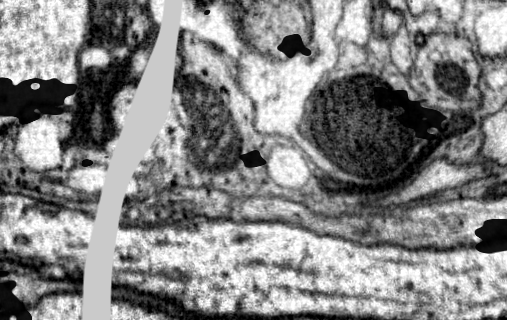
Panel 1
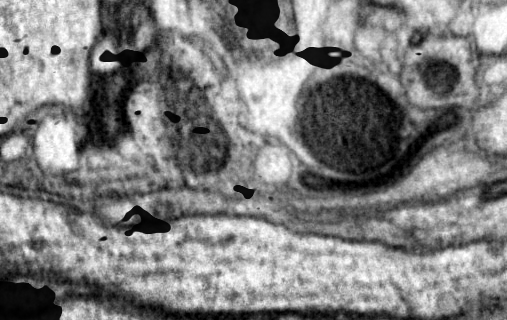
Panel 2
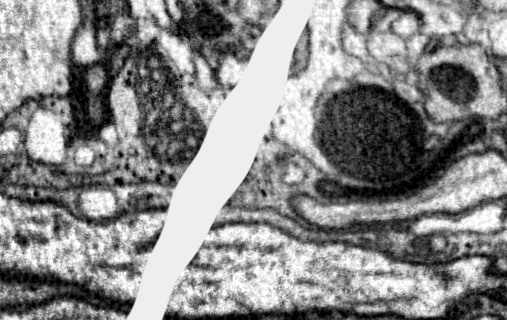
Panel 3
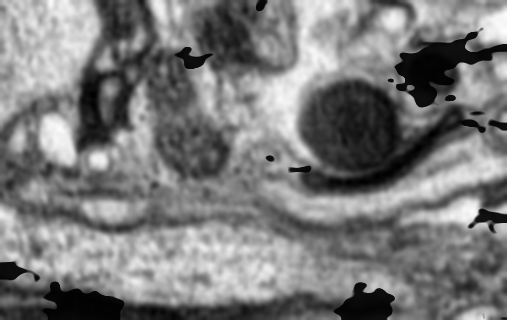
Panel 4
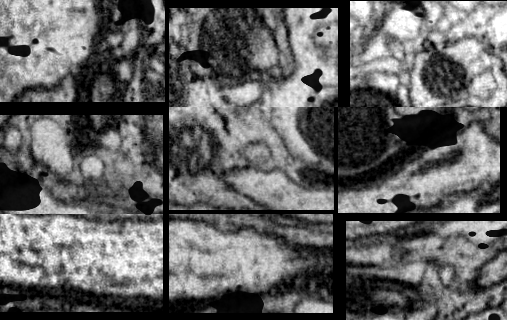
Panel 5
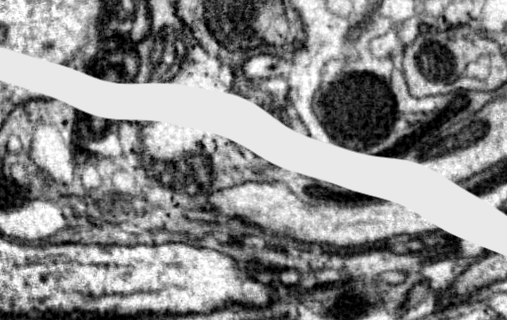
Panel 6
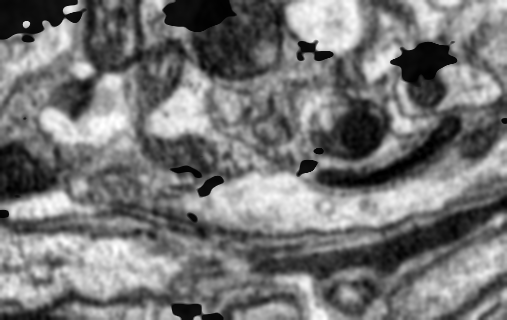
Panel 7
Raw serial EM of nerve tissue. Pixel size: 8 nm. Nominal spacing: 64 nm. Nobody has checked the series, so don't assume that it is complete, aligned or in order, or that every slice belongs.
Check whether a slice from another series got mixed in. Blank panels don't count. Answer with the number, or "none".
none

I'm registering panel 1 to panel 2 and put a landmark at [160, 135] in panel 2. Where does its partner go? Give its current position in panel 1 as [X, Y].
[175, 138]

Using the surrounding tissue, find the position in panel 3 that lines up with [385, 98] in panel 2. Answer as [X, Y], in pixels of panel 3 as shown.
[404, 107]

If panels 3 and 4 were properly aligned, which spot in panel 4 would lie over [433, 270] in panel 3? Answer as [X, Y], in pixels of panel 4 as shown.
[421, 265]

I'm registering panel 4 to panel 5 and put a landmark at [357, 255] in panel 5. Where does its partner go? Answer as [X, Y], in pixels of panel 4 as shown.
[350, 247]

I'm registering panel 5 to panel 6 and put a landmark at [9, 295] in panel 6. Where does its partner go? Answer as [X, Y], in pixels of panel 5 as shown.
[8, 272]

